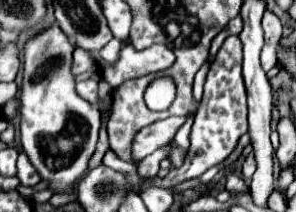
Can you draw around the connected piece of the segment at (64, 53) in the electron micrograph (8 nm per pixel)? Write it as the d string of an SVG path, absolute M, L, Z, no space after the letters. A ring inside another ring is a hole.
M52 26L38 34L36 38L28 40L24 46L24 80L20 86L20 136L22 136L22 148L38 174L50 182L50 188L56 192L66 192L74 186L74 182L80 178L82 172L88 168L88 160L96 150L98 132L100 132L100 112L90 102L82 100L74 90L74 76L70 72L74 46L68 42L66 34Z

